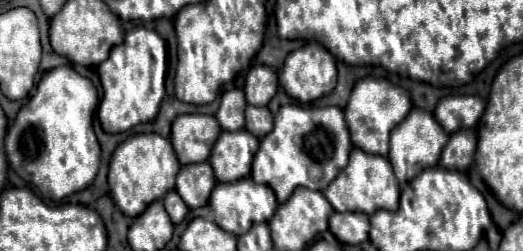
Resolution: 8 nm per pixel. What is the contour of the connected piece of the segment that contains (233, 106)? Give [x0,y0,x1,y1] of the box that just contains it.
[215,88,245,130]

